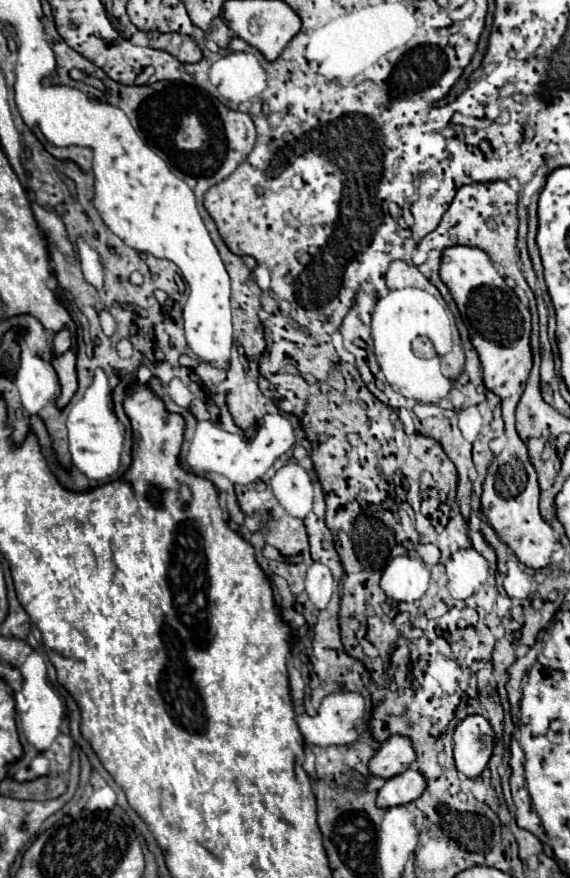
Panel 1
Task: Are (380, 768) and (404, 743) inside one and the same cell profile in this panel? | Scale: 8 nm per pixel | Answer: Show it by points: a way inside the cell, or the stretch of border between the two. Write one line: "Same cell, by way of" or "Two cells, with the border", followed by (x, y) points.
Same cell, by way of (379, 767)

